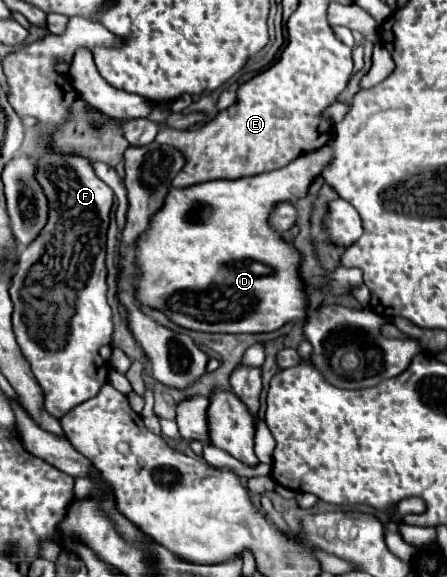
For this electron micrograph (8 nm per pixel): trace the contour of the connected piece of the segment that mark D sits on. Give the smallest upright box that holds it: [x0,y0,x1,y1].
[135,148,331,334]

